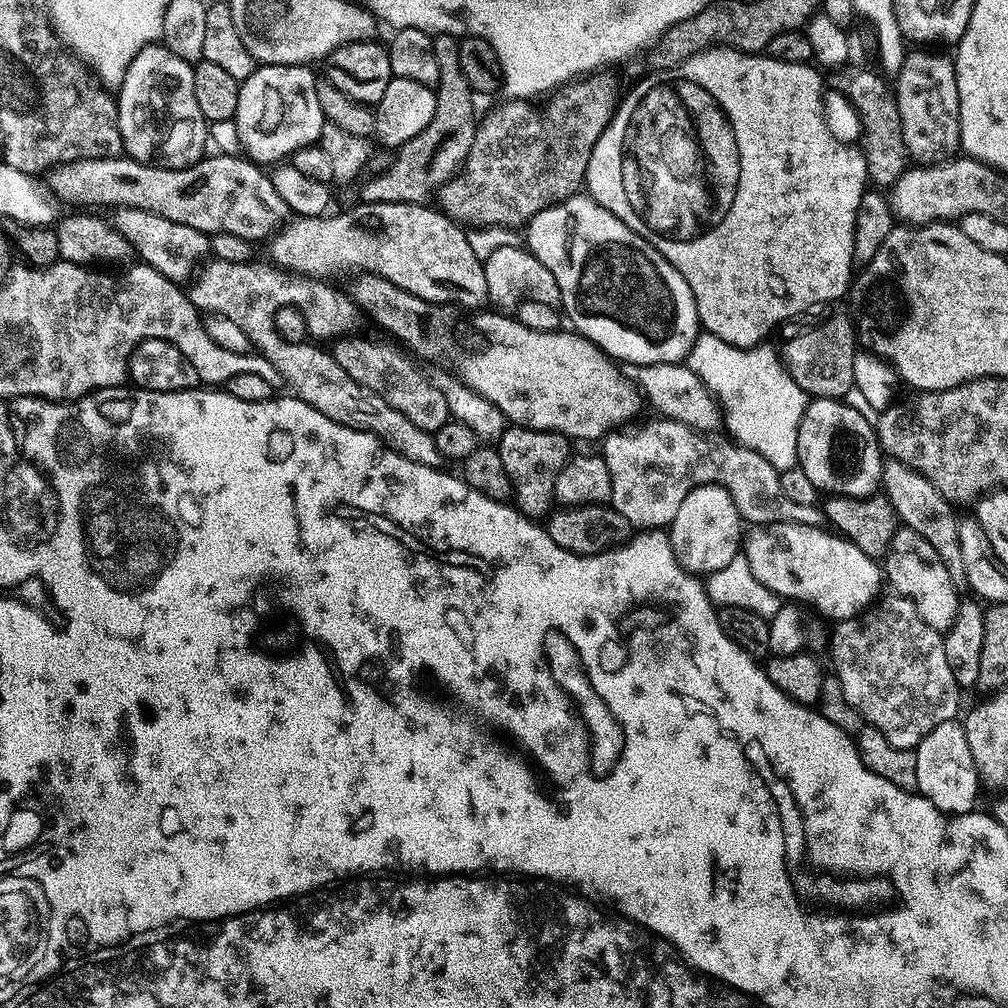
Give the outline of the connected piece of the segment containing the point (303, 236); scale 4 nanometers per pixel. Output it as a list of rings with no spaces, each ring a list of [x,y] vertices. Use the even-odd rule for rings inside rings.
[[[365,204],[340,212],[337,216],[302,216],[285,223],[279,232],[271,237],[272,256],[287,271],[300,276],[327,277],[327,272],[336,272],[347,264],[355,270],[377,272],[382,278],[394,282],[402,290],[431,304],[459,306],[464,310],[480,310],[488,300],[488,283],[481,257],[476,257],[472,244],[463,227],[450,216],[435,207],[422,204]]]

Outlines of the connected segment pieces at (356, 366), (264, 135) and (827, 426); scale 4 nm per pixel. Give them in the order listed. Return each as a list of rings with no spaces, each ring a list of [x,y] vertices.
[[[352,334],[335,341],[330,351],[338,366],[342,366],[342,370],[346,370],[346,374],[350,374],[350,378],[354,378],[358,386],[374,390],[374,394],[378,394],[382,402],[394,406],[398,414],[406,414],[406,418],[410,418],[414,426],[434,434],[450,418],[443,387],[439,383],[431,384],[420,373],[419,366],[411,360],[413,357],[403,356],[399,352],[401,349],[395,343],[392,344],[383,344],[380,340],[363,340],[360,334]]]
[[[265,64],[241,83],[234,121],[247,159],[261,166],[272,166],[291,157],[299,148],[319,141],[326,121],[322,106],[318,106],[318,76],[312,71],[307,64]]]
[[[809,399],[798,426],[797,465],[806,470],[810,482],[814,482],[821,493],[861,498],[875,496],[884,473],[882,449],[875,427],[843,399],[832,399]]]

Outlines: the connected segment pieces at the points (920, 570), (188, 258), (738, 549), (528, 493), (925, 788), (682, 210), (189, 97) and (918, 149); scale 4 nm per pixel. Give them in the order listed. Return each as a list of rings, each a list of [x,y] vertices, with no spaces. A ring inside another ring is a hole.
[[[903,526],[897,527],[896,534],[888,547],[888,555],[883,557],[882,572],[892,583],[891,591],[898,596],[907,597],[914,604],[918,615],[927,626],[941,634],[947,632],[948,627],[960,609],[961,593],[950,582],[950,574],[946,566],[942,566],[942,558],[938,558],[938,550],[922,538],[922,534],[914,534],[914,530]]]
[[[123,208],[118,215],[120,218],[118,222],[116,221],[116,228],[130,243],[135,245],[139,259],[161,272],[167,280],[184,282],[192,271],[193,273],[197,271],[196,263],[204,255],[209,255],[209,237],[190,226],[170,222],[170,218],[162,218],[158,214],[141,208]]]
[[[717,484],[698,486],[686,494],[678,514],[674,514],[666,531],[676,561],[693,574],[707,574],[722,570],[742,552],[742,521],[738,506],[725,488]]]
[[[508,426],[501,434],[498,451],[502,466],[506,466],[506,475],[512,483],[512,500],[516,509],[528,519],[540,522],[553,511],[556,504],[554,482],[558,482],[562,466],[570,459],[568,444],[570,445],[569,437],[563,436],[561,432]]]
[[[959,719],[934,727],[914,751],[918,762],[916,792],[919,795],[926,797],[939,812],[950,816],[961,816],[977,807],[976,795],[982,792],[982,785],[974,766],[974,754],[970,754],[970,742],[966,742],[964,726]]]
[[[717,46],[686,58],[686,62],[678,66],[661,68],[651,74],[653,76],[642,77],[625,96],[623,93],[612,121],[598,138],[584,175],[586,192],[610,210],[614,218],[626,222],[630,230],[646,238],[646,242],[650,242],[650,246],[654,246],[654,250],[686,278],[686,286],[690,288],[690,294],[694,294],[701,329],[722,338],[722,342],[730,342],[730,346],[755,348],[765,343],[769,339],[767,336],[783,320],[792,320],[815,304],[828,304],[843,296],[845,299],[854,279],[854,222],[858,202],[862,202],[869,178],[863,151],[857,145],[855,148],[852,144],[843,144],[828,129],[824,100],[820,97],[826,92],[825,81],[819,76],[821,73],[811,63],[778,62],[766,54]]]
[[[149,44],[135,56],[116,92],[121,147],[129,159],[149,163],[157,150],[168,147],[173,168],[188,168],[203,159],[210,124],[198,104],[194,72],[193,65],[163,44]]]
[[[909,51],[899,72],[894,76],[894,91],[898,114],[902,118],[902,138],[906,138],[909,157],[920,166],[939,166],[950,161],[961,151],[960,147],[960,99],[956,65],[944,56],[931,56],[928,52]]]

